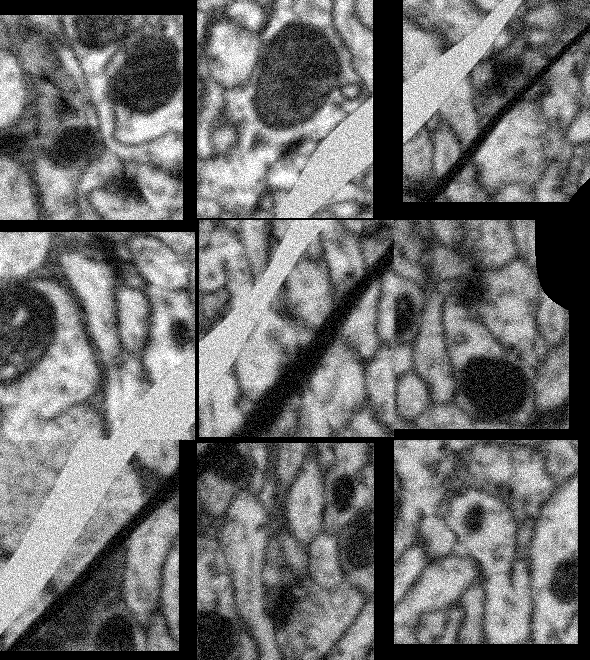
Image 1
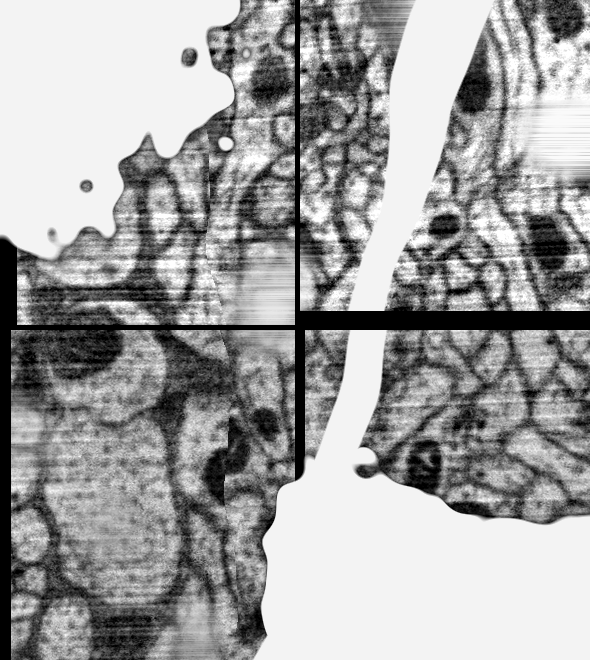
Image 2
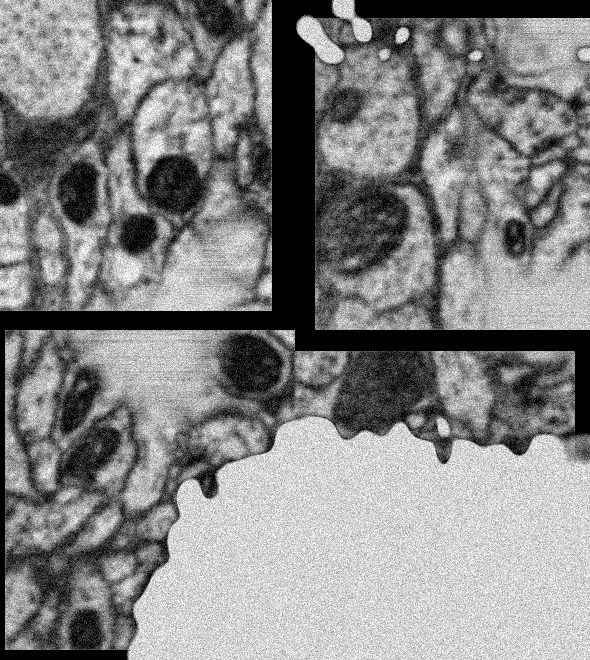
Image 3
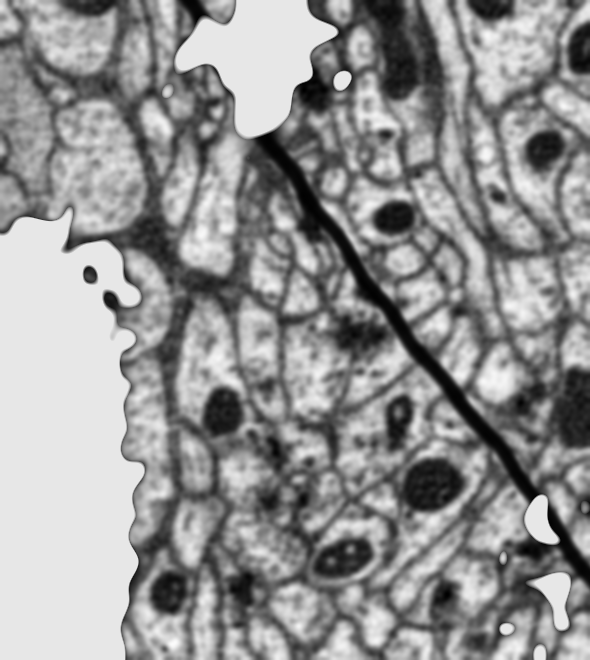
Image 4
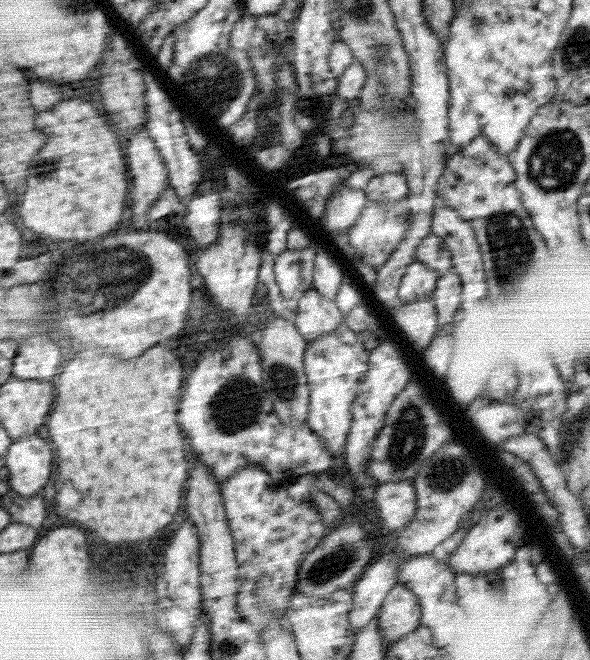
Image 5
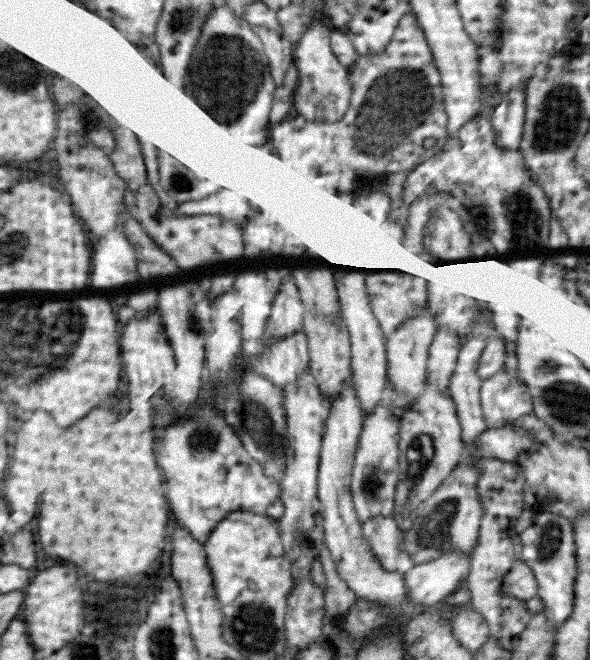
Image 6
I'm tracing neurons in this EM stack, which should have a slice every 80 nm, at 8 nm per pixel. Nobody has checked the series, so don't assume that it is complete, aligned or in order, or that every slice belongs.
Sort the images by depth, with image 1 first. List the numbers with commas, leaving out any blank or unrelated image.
1, 3, 6, 5, 2, 4

